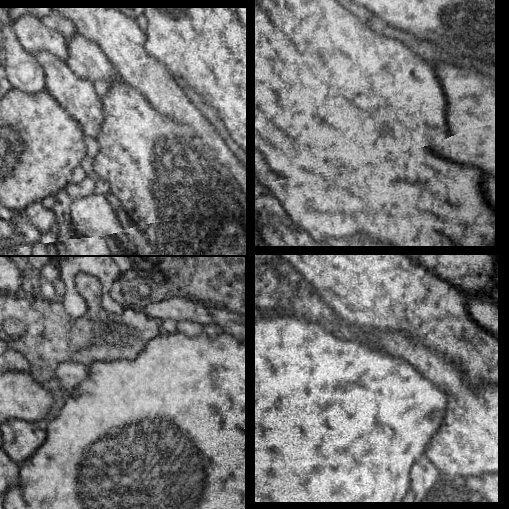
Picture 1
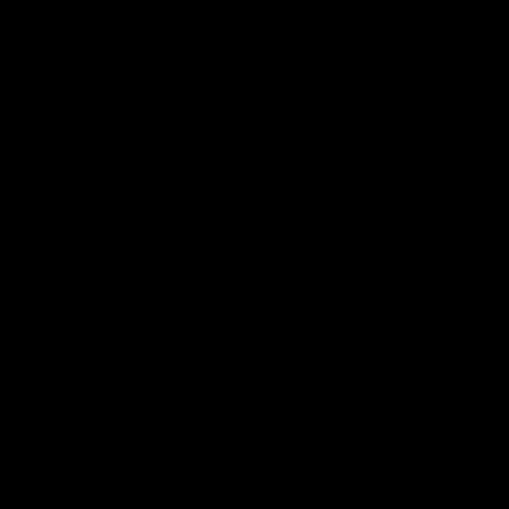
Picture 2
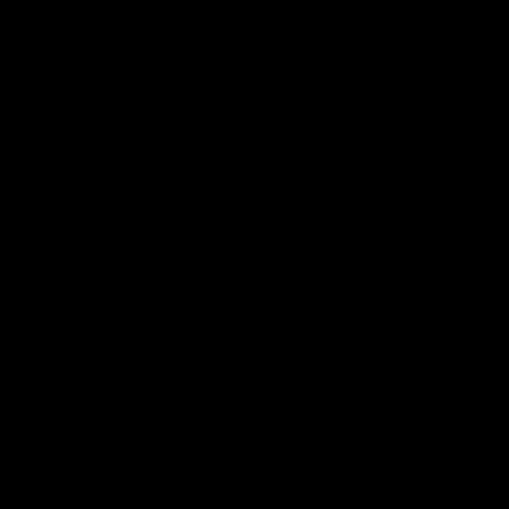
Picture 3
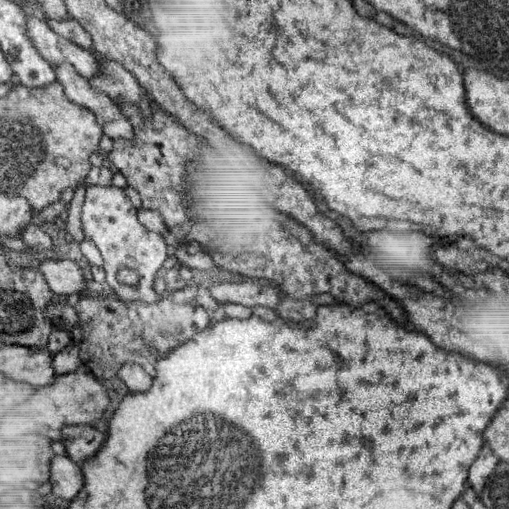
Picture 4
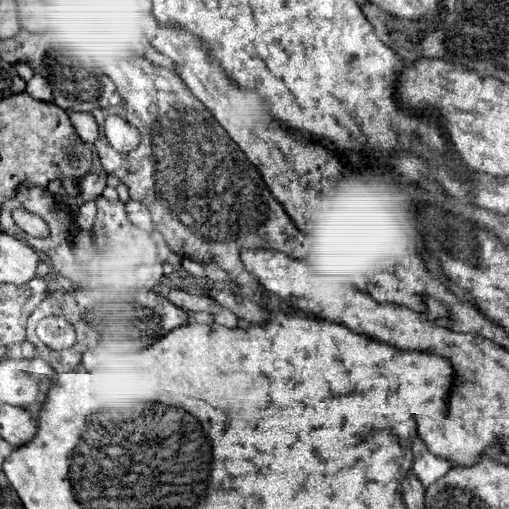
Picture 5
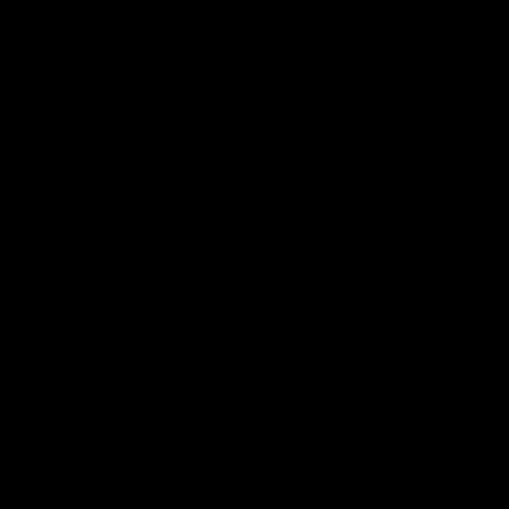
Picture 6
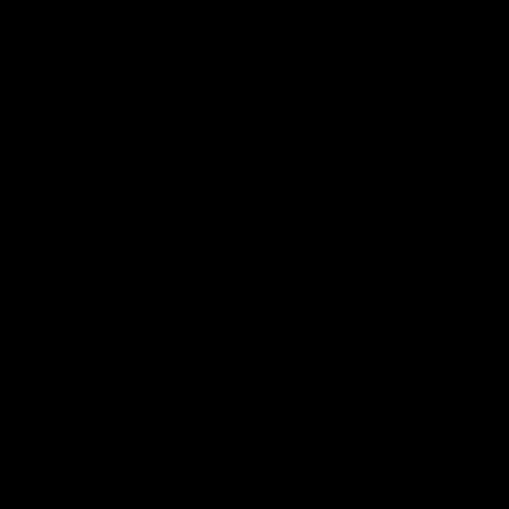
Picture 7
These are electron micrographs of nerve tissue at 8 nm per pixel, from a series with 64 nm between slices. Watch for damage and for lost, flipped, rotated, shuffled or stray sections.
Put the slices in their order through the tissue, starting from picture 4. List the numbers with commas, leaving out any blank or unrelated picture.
4, 1, 5

